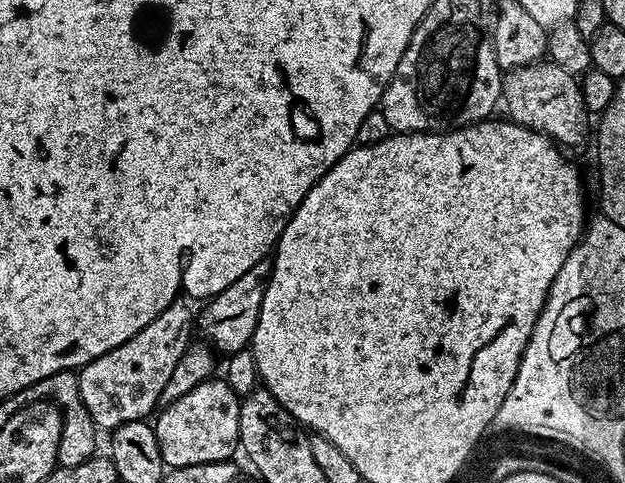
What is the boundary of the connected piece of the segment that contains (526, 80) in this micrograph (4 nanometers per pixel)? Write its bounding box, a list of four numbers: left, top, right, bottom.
[502,59,591,147]

